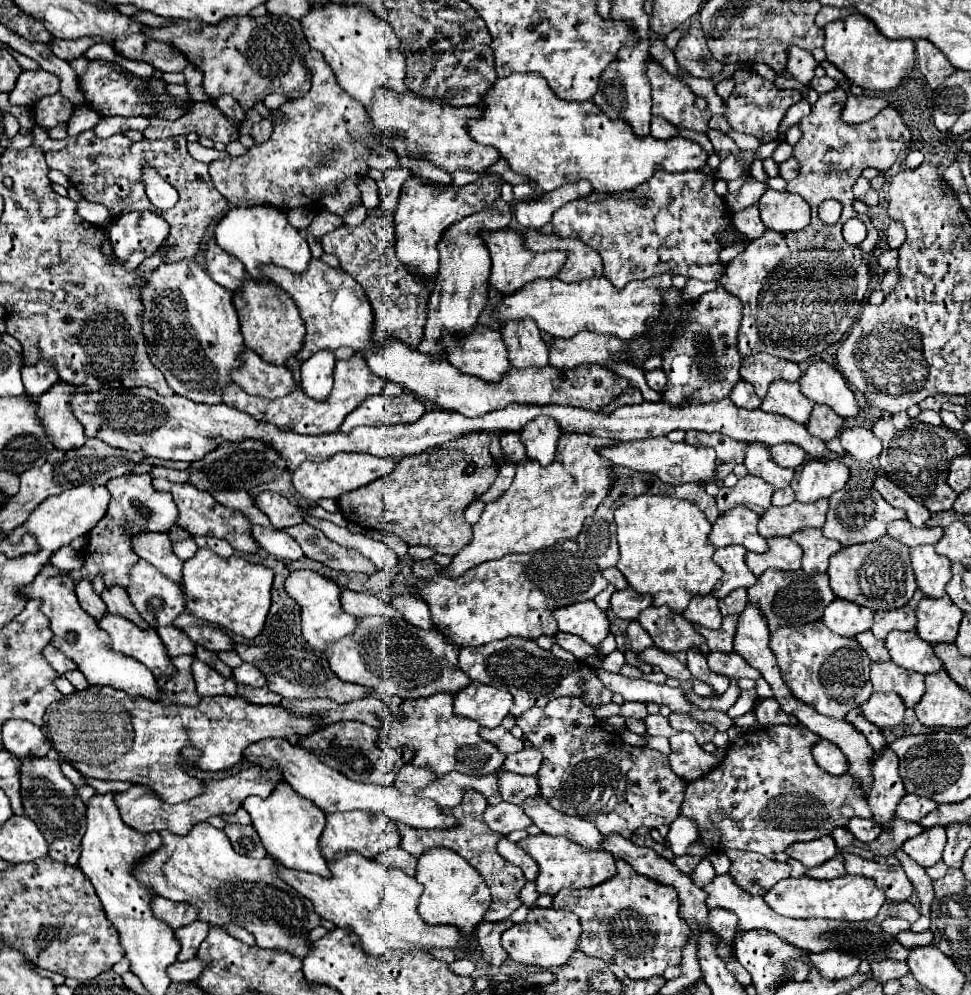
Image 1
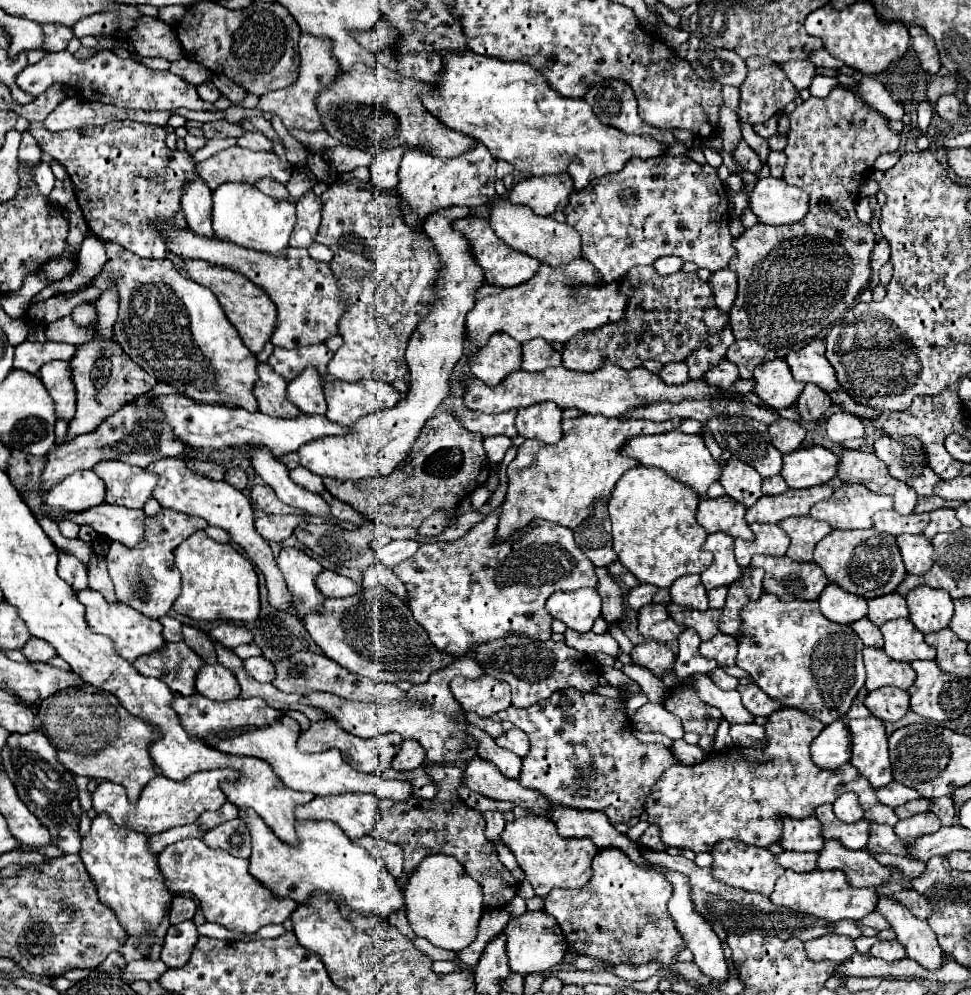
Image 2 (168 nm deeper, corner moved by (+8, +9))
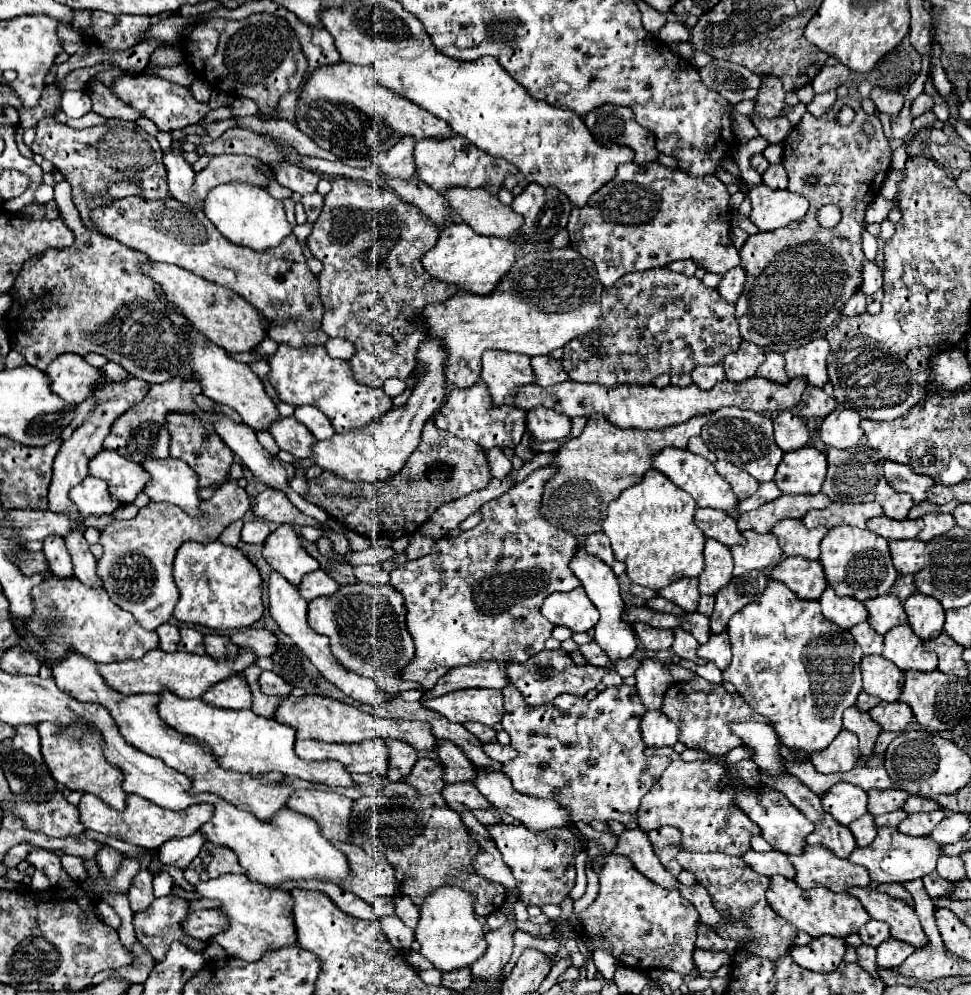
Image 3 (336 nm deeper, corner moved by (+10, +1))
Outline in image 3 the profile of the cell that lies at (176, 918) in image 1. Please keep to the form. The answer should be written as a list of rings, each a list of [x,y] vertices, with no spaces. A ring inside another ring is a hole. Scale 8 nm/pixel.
[[[198,910],[192,912],[184,920],[184,932],[198,938],[198,940],[210,940],[212,936],[220,934],[220,930],[228,924],[228,918],[224,918],[224,912],[220,910]]]

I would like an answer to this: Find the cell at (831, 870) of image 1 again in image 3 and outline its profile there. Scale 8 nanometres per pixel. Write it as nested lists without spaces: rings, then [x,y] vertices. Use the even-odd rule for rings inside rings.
[[[748,850],[748,852],[742,856],[742,860],[744,860],[754,872],[758,872],[758,874],[762,874],[762,876],[768,876],[768,878],[774,876],[774,874],[782,874],[784,878],[792,878],[792,876],[796,874],[794,866],[788,862],[788,856],[782,854],[782,852],[776,852],[776,850],[764,852],[764,854],[754,852],[754,850]]]

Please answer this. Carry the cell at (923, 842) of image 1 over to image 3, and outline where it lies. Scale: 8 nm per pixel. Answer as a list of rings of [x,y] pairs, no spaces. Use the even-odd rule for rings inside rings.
[[[934,810],[928,814],[910,814],[906,820],[900,822],[898,830],[908,836],[928,836],[934,830],[934,826],[944,818],[946,818],[944,810]]]

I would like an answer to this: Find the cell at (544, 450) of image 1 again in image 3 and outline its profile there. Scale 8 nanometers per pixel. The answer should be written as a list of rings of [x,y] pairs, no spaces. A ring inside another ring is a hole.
[[[544,406],[528,410],[526,416],[526,428],[534,442],[546,442],[546,440],[560,440],[570,434],[572,420],[556,410],[548,410]]]

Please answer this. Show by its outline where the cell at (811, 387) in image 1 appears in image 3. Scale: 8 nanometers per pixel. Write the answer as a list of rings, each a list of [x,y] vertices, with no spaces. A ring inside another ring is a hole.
[[[824,338],[812,340],[800,348],[790,348],[784,354],[786,374],[790,378],[806,376],[808,384],[822,388],[828,382],[828,372],[826,372],[828,352],[830,352],[830,346]]]

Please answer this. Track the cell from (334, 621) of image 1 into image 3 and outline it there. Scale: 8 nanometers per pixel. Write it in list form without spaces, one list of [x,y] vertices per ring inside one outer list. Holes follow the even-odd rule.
[[[278,526],[266,538],[262,556],[274,572],[282,574],[294,586],[300,584],[304,574],[318,568],[318,560],[302,548],[300,538],[292,526]]]

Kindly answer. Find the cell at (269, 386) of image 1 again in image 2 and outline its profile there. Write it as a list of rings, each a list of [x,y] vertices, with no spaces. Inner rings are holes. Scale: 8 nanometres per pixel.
[[[258,362],[256,370],[260,376],[258,382],[254,384],[254,396],[258,400],[258,408],[270,416],[296,418],[300,410],[286,398],[288,396],[286,378],[280,378],[280,374],[274,374],[268,362]]]

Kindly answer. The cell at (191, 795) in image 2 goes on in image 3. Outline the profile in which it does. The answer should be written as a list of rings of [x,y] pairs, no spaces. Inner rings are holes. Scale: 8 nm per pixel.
[[[84,794],[78,804],[78,814],[80,814],[80,822],[86,826],[86,830],[94,830],[94,832],[124,840],[124,842],[140,846],[144,850],[156,850],[172,838],[184,838],[184,836],[196,832],[204,822],[208,822],[212,818],[212,806],[196,804],[182,812],[174,812],[174,810],[160,808],[142,796],[128,794],[126,808],[122,812],[118,812],[118,810],[112,810],[110,806],[106,806],[104,802],[100,802],[100,798],[96,798],[94,794]]]

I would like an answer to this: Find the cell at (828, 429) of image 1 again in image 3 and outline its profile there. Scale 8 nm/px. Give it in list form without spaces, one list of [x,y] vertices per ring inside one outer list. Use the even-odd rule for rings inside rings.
[[[812,384],[806,386],[800,404],[796,406],[796,414],[802,418],[824,418],[838,406],[834,396],[828,396],[822,388]]]

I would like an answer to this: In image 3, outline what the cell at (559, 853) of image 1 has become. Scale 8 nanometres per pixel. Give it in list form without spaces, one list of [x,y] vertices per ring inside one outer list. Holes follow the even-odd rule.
[[[492,824],[486,826],[488,834],[496,842],[504,862],[512,868],[518,882],[520,902],[524,906],[546,906],[560,904],[576,884],[574,858],[582,850],[582,844],[572,838],[570,830],[544,830],[544,834],[532,834],[526,826],[518,824]]]

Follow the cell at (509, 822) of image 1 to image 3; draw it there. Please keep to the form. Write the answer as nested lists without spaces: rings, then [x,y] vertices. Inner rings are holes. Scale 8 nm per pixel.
[[[456,782],[444,786],[444,800],[456,812],[462,810],[478,810],[478,808],[492,808],[488,800],[474,788],[472,782]]]

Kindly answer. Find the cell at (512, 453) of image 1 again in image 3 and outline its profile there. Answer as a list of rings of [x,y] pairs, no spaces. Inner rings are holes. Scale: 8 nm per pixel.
[[[478,380],[476,386],[468,390],[460,390],[460,388],[450,390],[438,414],[434,416],[434,422],[438,428],[448,430],[458,438],[470,438],[476,444],[480,444],[484,450],[488,450],[494,446],[516,448],[526,430],[524,418],[526,418],[524,410],[510,408],[510,406],[496,406],[492,402],[492,396],[488,394],[488,386],[484,386],[484,382]]]

